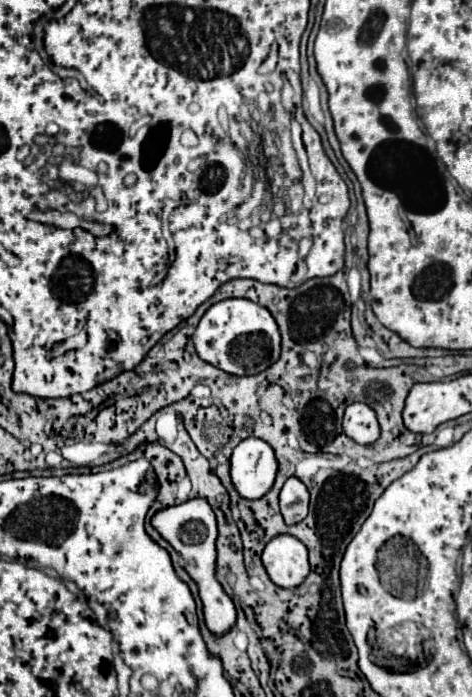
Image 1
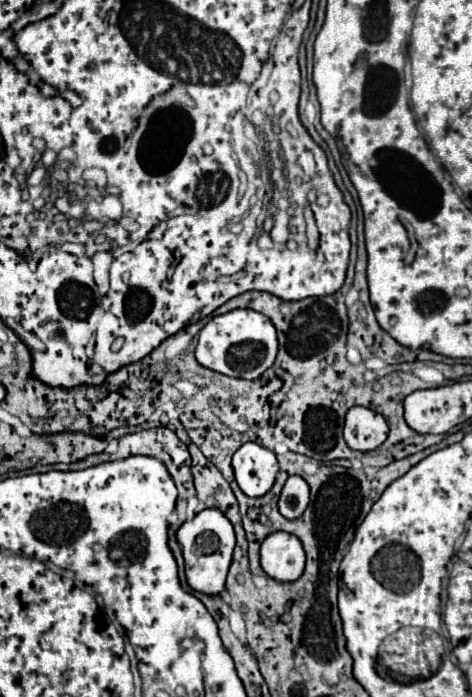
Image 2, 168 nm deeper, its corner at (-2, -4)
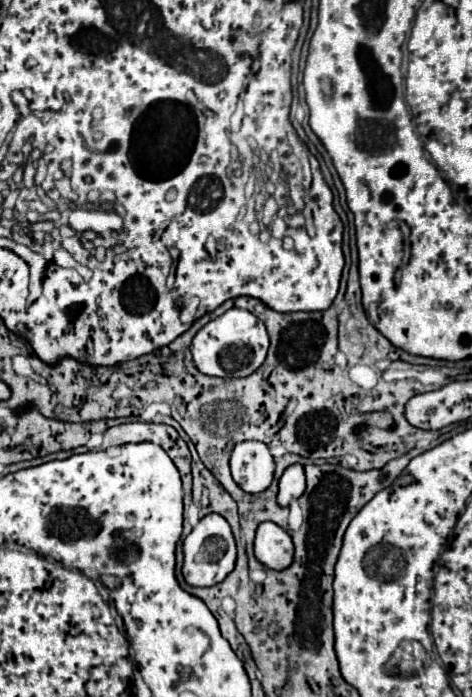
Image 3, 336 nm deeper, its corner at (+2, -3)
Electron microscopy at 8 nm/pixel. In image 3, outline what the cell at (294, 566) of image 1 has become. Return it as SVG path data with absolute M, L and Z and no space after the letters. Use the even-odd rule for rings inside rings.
M261 522L255 534L255 556L273 570L285 570L293 562L291 536L275 522Z

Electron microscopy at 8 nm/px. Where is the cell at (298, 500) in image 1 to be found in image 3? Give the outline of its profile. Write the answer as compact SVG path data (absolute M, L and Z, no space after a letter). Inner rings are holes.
M291 464L281 480L279 480L279 494L277 494L277 502L287 508L293 500L301 498L301 494L305 492L305 472L301 464Z

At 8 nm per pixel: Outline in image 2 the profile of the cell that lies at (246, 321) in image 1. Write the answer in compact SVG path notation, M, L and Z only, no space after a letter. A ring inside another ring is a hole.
M233 309L213 317L199 331L195 357L203 367L217 373L239 379L259 379L277 357L277 333L271 319L263 313L253 309Z

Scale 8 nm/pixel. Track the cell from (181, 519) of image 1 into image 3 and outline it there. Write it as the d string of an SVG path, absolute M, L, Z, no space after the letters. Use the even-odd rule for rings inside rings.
M207 514L199 520L199 524L191 530L191 534L183 542L185 562L183 562L183 576L191 586L215 586L227 578L229 572L235 568L235 540L231 528L223 516Z

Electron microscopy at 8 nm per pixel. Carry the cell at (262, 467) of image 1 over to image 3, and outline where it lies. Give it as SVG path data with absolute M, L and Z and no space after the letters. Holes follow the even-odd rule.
M239 442L231 454L231 474L237 486L249 494L269 488L275 472L273 456L263 442Z

